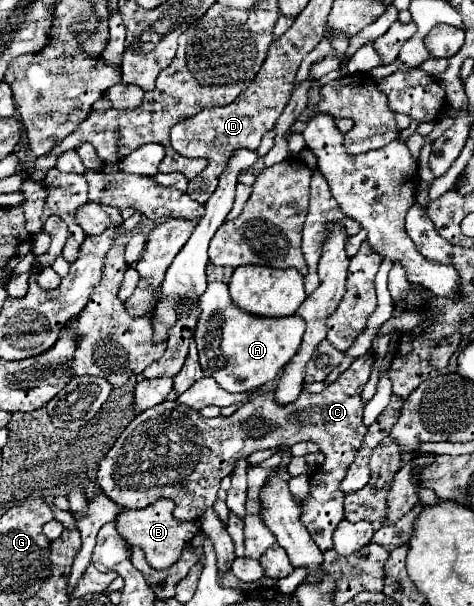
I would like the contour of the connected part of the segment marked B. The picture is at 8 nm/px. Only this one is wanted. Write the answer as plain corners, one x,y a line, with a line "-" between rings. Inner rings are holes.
156,500
154,504
138,510
122,510
116,516
116,530
130,546
140,546
146,552
146,560
156,570
170,568
182,554
188,540
194,538
194,534
200,530
200,524
196,522
178,522
172,516
174,502
172,500

